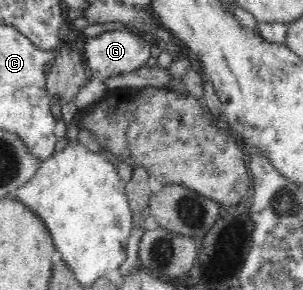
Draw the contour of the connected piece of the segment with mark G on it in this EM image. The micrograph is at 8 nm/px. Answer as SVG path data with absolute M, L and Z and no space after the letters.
M127 30L103 31L95 37L86 38L82 58L89 77L87 87L74 100L79 110L86 109L104 98L109 91L105 84L107 78L141 68L149 58L149 48L149 44L145 42L141 34L131 33Z

